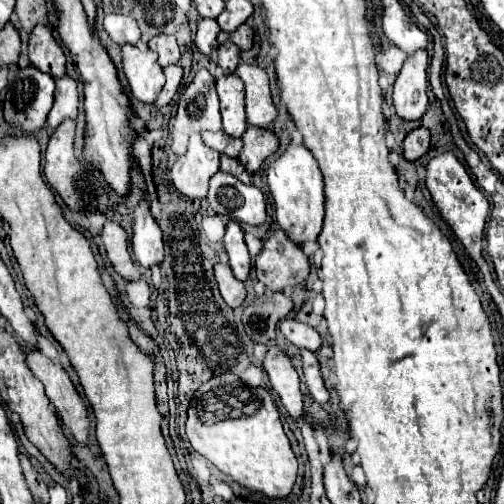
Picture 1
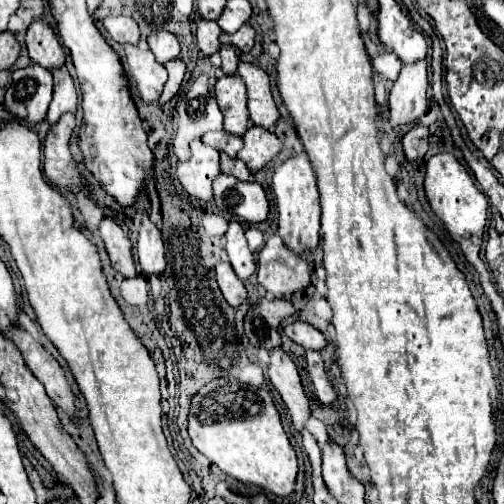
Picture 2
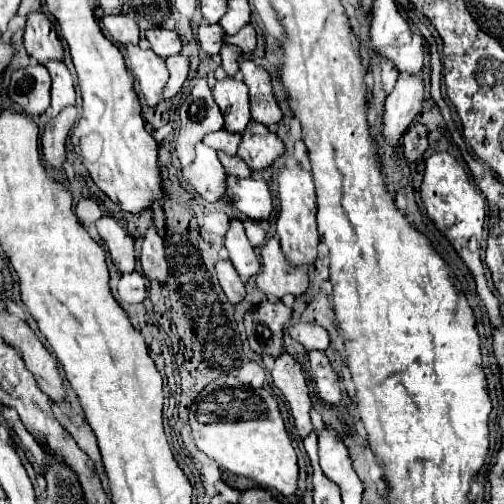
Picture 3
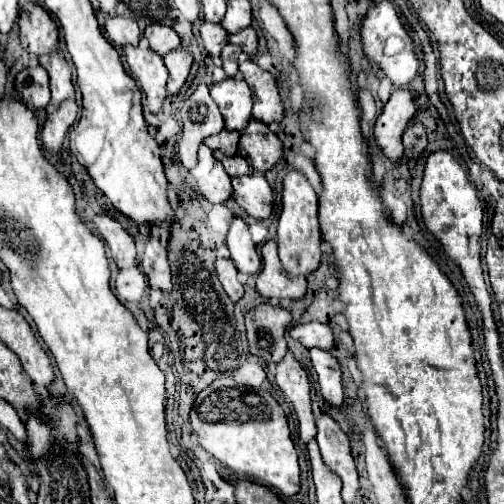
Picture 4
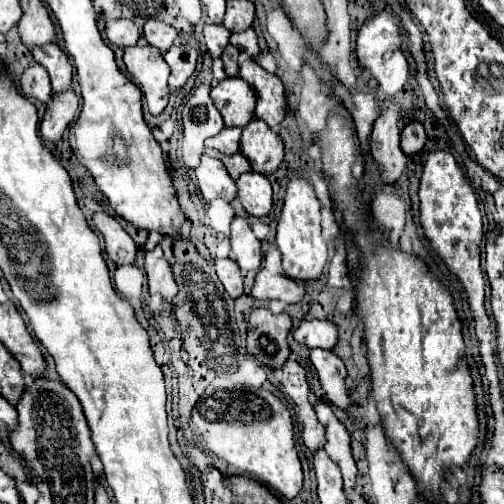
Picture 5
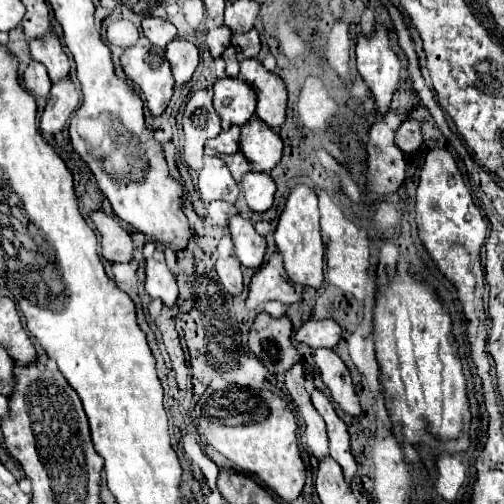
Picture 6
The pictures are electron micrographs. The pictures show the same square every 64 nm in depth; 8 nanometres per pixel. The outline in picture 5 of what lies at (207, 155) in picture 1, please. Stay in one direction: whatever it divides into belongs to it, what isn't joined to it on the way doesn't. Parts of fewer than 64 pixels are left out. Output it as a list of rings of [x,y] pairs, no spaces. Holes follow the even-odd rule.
[[[204,154],[202,164],[194,172],[198,180],[198,190],[208,202],[214,198],[224,198],[226,202],[232,202],[236,198],[236,182],[228,176],[228,170],[220,160]]]

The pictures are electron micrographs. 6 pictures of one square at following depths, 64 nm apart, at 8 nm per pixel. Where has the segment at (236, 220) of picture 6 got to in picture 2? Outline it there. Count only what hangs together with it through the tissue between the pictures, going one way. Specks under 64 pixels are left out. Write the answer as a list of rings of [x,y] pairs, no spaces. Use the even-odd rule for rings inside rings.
[[[230,220],[230,226],[226,230],[226,252],[240,280],[248,280],[256,272],[256,260],[248,248],[244,228],[238,220]]]

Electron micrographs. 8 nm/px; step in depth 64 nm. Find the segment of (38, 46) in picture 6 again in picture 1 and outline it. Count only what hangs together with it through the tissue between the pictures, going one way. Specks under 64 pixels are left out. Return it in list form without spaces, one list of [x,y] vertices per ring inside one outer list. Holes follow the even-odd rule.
[[[70,76],[56,78],[56,92],[54,92],[54,106],[48,114],[48,126],[54,130],[62,120],[72,118],[76,120],[78,110],[78,88]]]

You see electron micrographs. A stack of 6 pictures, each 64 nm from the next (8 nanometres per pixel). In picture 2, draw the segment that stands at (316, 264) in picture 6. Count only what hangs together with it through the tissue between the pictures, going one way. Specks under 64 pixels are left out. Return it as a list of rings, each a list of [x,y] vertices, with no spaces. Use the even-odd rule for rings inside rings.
[[[296,154],[274,168],[272,192],[276,194],[278,202],[278,234],[282,236],[284,244],[298,256],[302,256],[306,250],[314,250],[320,240],[320,194],[314,170],[306,154]]]

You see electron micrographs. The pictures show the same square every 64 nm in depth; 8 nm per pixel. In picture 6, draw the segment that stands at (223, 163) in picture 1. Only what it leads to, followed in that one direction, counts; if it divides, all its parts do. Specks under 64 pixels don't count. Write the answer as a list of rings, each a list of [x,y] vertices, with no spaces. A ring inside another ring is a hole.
[[[236,152],[236,154],[230,154],[230,156],[220,156],[220,158],[226,162],[226,166],[230,168],[230,172],[232,172],[236,182],[240,182],[244,178],[244,174],[250,172],[250,164],[242,156],[242,152]]]

